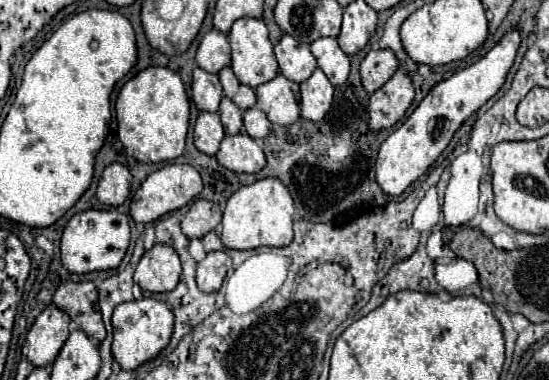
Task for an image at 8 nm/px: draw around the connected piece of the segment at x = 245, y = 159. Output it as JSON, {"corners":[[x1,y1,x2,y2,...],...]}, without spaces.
{"corners":[[245,132,225,136,215,158,221,166,233,172,259,172,265,164,261,146]]}

